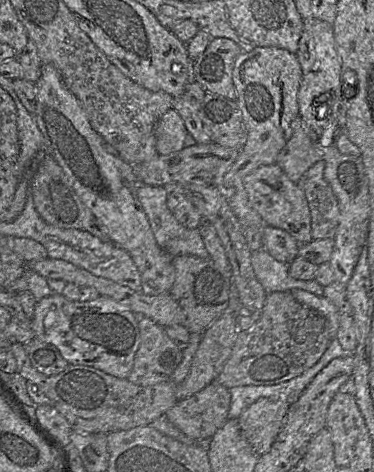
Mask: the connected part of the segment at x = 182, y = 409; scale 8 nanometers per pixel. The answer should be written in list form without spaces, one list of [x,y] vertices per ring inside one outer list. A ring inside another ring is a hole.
[[[216,381],[182,400],[164,414],[169,422],[192,439],[210,439],[228,419],[231,394]]]

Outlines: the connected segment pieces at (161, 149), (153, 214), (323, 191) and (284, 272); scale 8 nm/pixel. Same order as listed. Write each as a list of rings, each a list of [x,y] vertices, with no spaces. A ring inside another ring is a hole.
[[[170,109],[162,115],[155,126],[155,145],[158,154],[165,155],[181,150],[187,135],[181,116]]]
[[[139,184],[135,195],[150,223],[158,245],[171,257],[190,255],[208,258],[203,238],[196,229],[188,229],[179,223],[166,205],[168,188]]]
[[[315,162],[297,181],[304,191],[311,215],[313,240],[334,238],[339,221],[339,205],[324,179],[325,162]]]
[[[263,247],[251,253],[251,265],[257,280],[268,293],[300,289],[323,295],[323,287],[316,281],[292,278],[288,274],[289,263],[274,259]]]

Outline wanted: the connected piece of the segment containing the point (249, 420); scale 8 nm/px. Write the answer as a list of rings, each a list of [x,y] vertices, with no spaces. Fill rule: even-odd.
[[[260,398],[237,418],[240,432],[257,455],[266,453],[276,439],[290,404]]]

